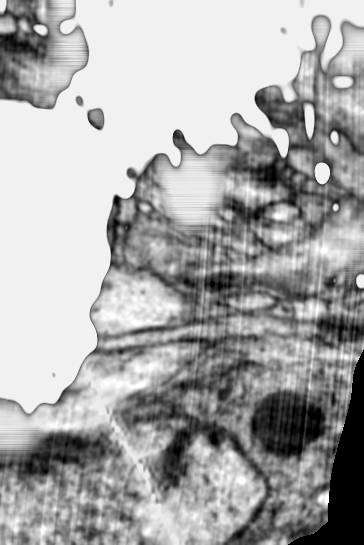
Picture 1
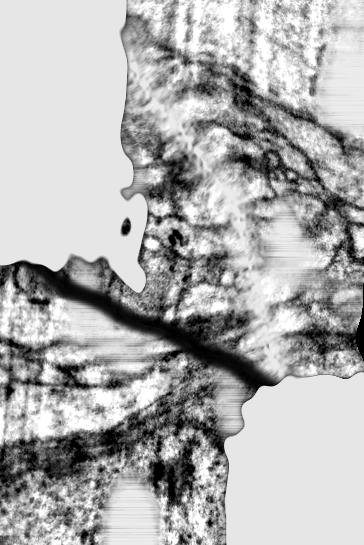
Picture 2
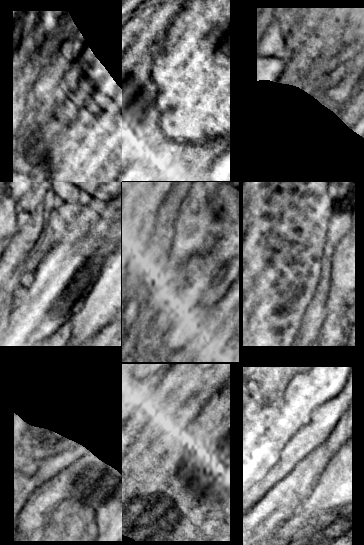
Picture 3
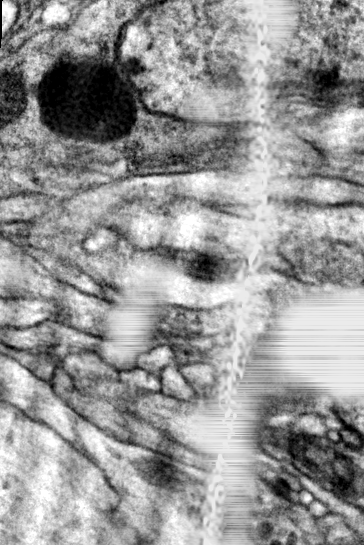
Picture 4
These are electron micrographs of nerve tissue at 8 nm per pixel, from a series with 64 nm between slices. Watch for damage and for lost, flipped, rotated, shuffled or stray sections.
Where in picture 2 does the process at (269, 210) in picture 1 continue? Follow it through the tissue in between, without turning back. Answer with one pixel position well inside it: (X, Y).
(269, 210)

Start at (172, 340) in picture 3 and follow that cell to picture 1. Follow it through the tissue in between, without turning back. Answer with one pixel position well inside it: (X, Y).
(272, 234)

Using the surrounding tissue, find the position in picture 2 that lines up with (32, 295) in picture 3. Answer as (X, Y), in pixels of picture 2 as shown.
(233, 293)

